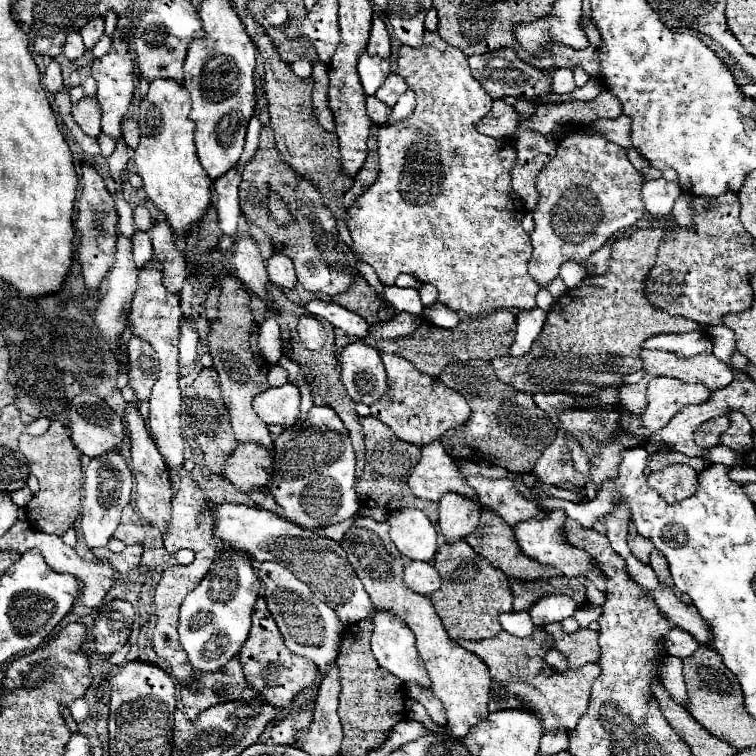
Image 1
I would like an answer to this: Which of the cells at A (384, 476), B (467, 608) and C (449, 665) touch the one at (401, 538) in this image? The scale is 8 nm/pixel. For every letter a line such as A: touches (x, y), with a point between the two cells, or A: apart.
A: touches (418, 509)
B: touches (436, 552)
C: touches (392, 540)

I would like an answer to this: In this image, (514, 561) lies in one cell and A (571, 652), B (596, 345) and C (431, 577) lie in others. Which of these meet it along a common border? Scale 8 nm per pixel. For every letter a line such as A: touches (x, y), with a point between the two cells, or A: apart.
A: apart
B: apart
C: apart

